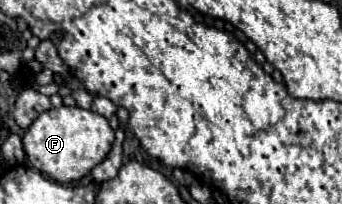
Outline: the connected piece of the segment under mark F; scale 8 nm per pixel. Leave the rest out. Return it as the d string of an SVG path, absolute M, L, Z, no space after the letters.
M79 106L51 108L39 114L39 118L23 134L23 148L29 164L61 184L81 180L85 174L89 174L95 164L101 164L107 158L113 142L115 132L107 118Z

